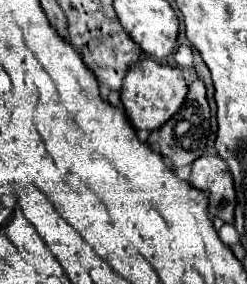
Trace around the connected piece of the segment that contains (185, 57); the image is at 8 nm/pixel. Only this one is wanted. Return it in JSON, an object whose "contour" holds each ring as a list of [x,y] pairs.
{"contour":[[[181,45],[181,47],[177,49],[177,53],[175,53],[175,61],[181,66],[192,66],[194,54],[191,47],[187,47],[187,45]]]}

